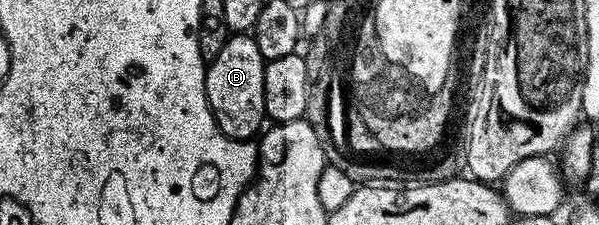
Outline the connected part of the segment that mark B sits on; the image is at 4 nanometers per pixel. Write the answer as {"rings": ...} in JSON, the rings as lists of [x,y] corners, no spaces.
{"rings":[[[235,32],[223,43],[221,52],[210,59],[205,76],[207,103],[215,122],[231,138],[254,139],[264,129],[267,118],[265,108],[265,60],[261,48],[257,48],[254,37],[247,32]]]}

